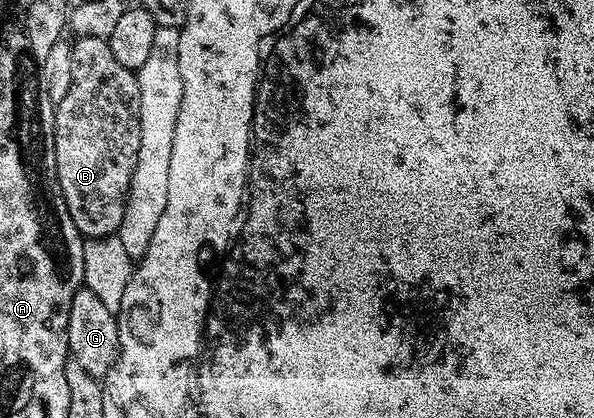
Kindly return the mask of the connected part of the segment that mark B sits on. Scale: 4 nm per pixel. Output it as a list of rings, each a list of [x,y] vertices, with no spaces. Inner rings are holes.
[[[76,37],[72,45],[70,91],[66,91],[66,99],[59,101],[54,112],[54,163],[58,187],[62,191],[66,211],[70,211],[70,219],[74,219],[74,227],[78,227],[85,239],[119,234],[134,163],[138,163],[140,92],[135,72],[122,67],[122,63],[114,59],[114,51],[110,51],[105,38]]]

